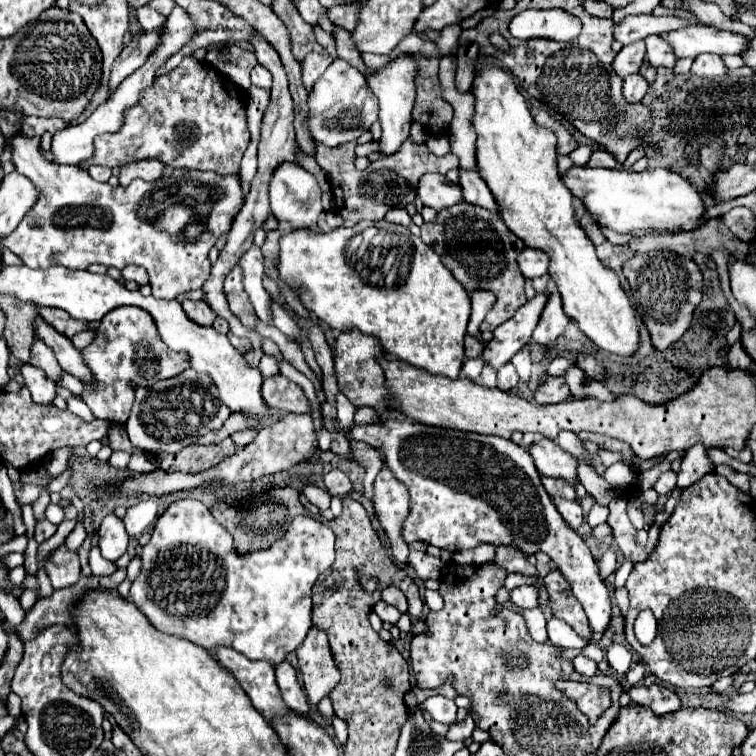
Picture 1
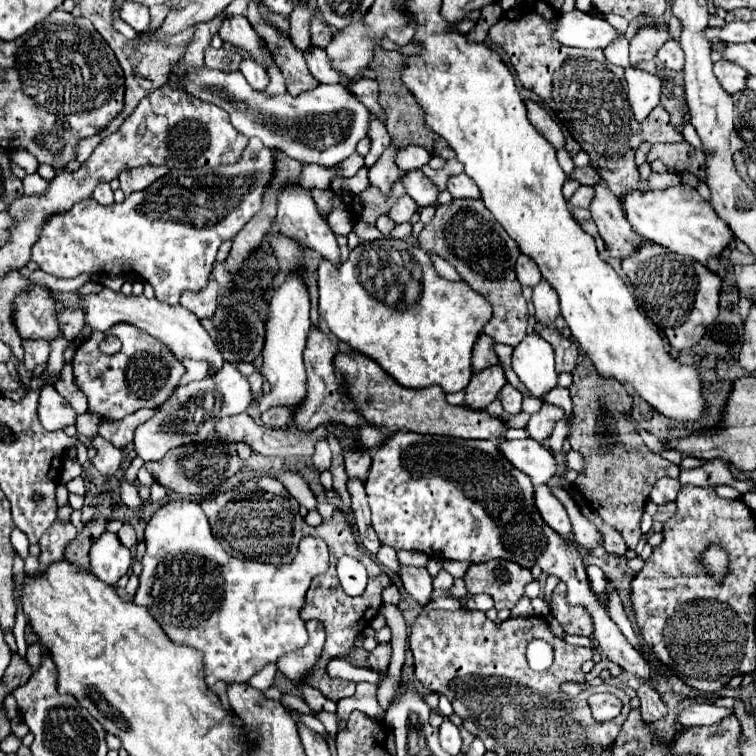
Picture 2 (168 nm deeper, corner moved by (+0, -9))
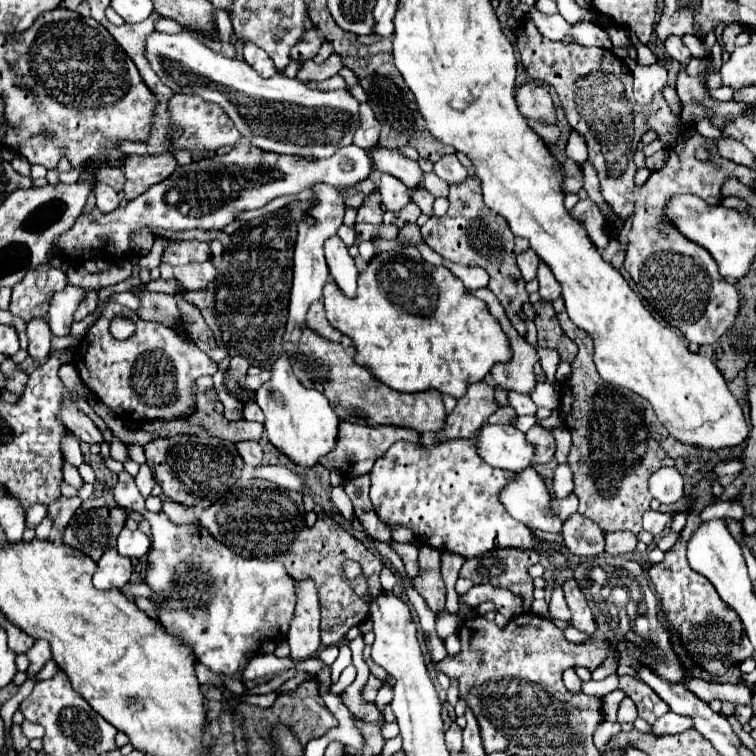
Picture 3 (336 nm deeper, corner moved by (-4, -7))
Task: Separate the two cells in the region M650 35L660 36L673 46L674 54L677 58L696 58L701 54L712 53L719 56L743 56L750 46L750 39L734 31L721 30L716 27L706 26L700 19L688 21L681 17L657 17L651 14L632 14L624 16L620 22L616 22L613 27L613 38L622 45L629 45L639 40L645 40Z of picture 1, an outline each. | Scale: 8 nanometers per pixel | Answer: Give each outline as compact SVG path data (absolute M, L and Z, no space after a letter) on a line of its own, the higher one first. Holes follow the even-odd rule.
M632 14L624 16L620 22L614 24L613 38L616 41L619 41L622 45L629 45L639 40L645 40L645 38L649 38L650 35L661 36L662 33L678 31L678 29L690 26L691 24L693 24L693 26L706 26L700 19L688 21L687 19L681 19L681 17L670 17L669 15L665 15L665 17L657 17L657 15L651 14Z
M693 24L678 31L662 33L660 37L673 46L677 58L696 58L705 53L743 56L750 46L750 39L734 31Z

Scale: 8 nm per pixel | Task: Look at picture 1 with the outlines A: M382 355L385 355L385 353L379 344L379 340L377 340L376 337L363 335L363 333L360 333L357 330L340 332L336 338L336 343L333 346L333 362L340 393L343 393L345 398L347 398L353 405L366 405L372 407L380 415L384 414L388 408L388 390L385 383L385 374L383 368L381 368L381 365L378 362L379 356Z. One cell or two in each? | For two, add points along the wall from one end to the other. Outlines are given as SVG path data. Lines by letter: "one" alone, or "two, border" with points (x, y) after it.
A: one

